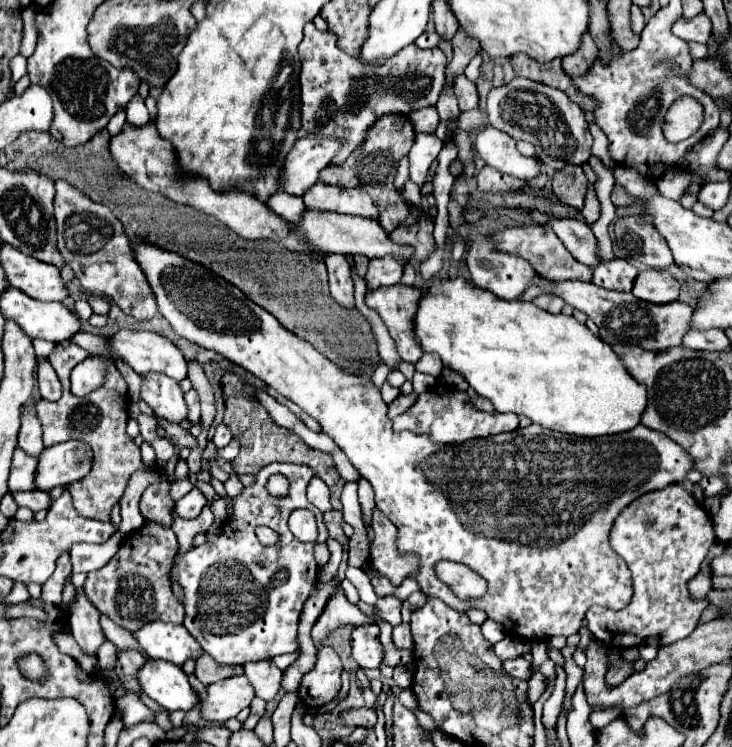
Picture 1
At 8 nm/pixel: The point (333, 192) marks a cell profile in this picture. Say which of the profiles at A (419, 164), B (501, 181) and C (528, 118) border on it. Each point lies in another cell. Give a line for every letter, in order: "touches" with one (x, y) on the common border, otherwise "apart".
A: apart
B: apart
C: apart

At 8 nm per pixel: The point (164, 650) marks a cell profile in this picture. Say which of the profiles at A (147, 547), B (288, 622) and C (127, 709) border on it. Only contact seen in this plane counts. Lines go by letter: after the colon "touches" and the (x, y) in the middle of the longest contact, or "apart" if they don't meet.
A: touches (155, 621)
B: touches (199, 644)
C: apart

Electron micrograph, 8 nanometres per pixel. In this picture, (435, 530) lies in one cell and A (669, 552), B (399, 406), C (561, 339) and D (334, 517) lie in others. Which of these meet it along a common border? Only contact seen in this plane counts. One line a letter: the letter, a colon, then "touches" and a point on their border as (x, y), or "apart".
A: touches (620, 555)
B: touches (387, 414)
C: touches (583, 436)
D: apart

